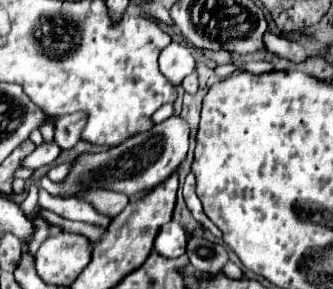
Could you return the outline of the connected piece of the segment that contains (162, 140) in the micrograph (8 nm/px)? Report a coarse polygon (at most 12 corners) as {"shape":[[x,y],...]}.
{"shape":[[172,116],[70,174],[52,196],[98,188],[128,196],[170,178],[186,158],[188,124]]}

